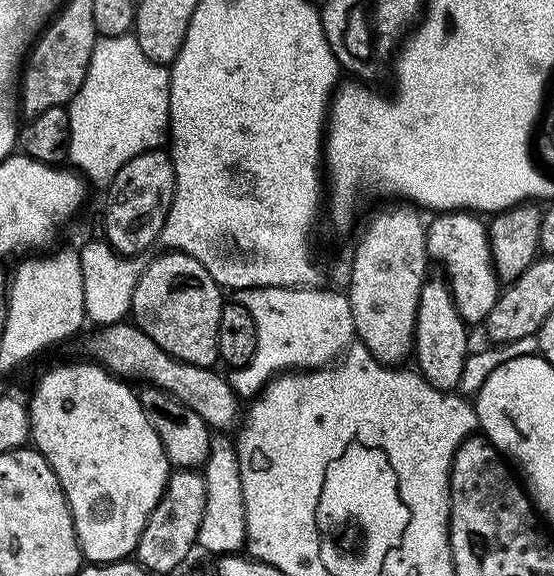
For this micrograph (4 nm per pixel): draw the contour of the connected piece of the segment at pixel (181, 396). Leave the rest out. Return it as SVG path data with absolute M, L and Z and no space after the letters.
M134 322L127 324L107 324L100 332L95 332L87 340L87 352L94 363L107 369L113 376L124 382L143 380L144 385L161 392L168 392L177 402L189 406L212 430L231 430L236 427L241 416L240 397L231 388L228 377L215 368L193 366L184 360L173 358L149 338Z

